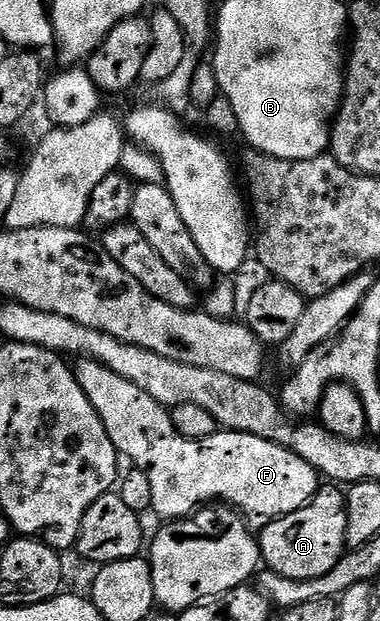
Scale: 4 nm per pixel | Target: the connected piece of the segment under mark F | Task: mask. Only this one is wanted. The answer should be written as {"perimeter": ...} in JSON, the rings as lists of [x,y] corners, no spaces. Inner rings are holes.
{"perimeter":[[[84,358],[79,363],[74,368],[76,380],[86,398],[90,398],[90,406],[94,406],[98,418],[102,418],[102,426],[106,426],[106,434],[110,434],[110,442],[114,442],[117,453],[123,459],[125,456],[135,471],[146,474],[146,479],[150,481],[151,511],[157,512],[161,521],[180,520],[183,516],[191,516],[198,508],[219,502],[235,508],[253,529],[259,530],[280,516],[294,514],[306,506],[322,486],[322,477],[314,466],[310,466],[310,462],[272,440],[227,430],[217,430],[210,438],[201,440],[182,438],[182,434],[174,430],[171,411],[154,402],[146,390],[138,390],[134,382],[126,382],[126,378],[114,374],[114,370],[97,360]]]}

